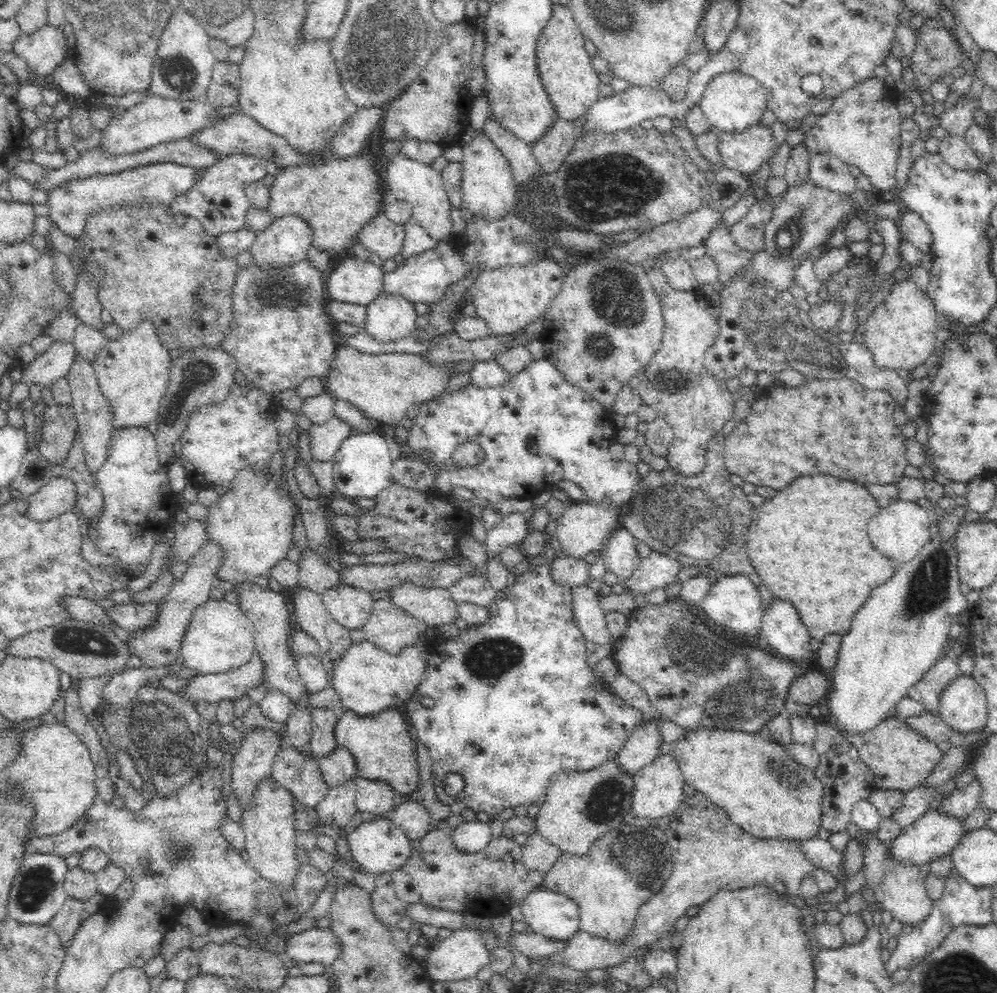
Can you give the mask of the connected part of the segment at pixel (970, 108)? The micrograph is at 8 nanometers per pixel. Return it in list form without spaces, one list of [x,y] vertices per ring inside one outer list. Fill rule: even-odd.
[[[961,96],[952,108],[947,108],[940,114],[939,126],[948,134],[964,137],[966,130],[972,126],[974,110],[980,107],[979,97]]]

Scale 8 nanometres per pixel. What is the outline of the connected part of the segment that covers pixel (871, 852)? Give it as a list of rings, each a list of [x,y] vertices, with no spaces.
[[[876,831],[868,844],[864,845],[863,871],[868,888],[874,891],[876,901],[882,904],[883,911],[890,911],[892,919],[899,920],[904,926],[916,925],[924,921],[932,911],[933,901],[929,898],[925,888],[925,878],[915,864],[900,864],[893,859],[890,845],[881,843],[876,838]]]

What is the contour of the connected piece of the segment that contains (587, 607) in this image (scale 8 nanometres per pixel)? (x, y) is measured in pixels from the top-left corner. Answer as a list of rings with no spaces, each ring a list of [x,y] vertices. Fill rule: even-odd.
[[[588,585],[572,586],[571,595],[575,608],[575,621],[585,640],[590,640],[596,646],[607,644],[611,638],[606,627],[604,610],[599,609],[598,592]]]

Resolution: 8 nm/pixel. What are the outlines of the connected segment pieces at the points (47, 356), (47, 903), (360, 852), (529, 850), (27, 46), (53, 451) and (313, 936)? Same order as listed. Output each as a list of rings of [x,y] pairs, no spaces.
[[[53,340],[49,348],[25,366],[22,383],[50,387],[59,378],[66,377],[75,361],[75,345],[71,342]]]
[[[41,852],[25,854],[9,893],[7,917],[18,923],[49,925],[50,920],[54,919],[69,898],[63,886],[68,872],[68,866],[62,856]]]
[[[384,816],[358,824],[354,830],[347,834],[347,839],[352,858],[362,866],[366,873],[374,876],[402,868],[413,851],[413,841],[406,836],[405,831],[398,828],[390,818]]]
[[[539,832],[528,833],[525,843],[521,846],[522,862],[529,871],[537,871],[544,876],[552,868],[552,864],[563,853],[549,840],[546,840]]]
[[[49,24],[30,34],[22,33],[13,46],[11,54],[22,57],[31,72],[44,76],[52,74],[72,52],[63,29]]]
[[[57,403],[44,410],[42,440],[38,442],[40,456],[54,465],[63,465],[74,446],[78,422],[73,406]]]
[[[310,928],[300,933],[295,933],[288,938],[288,946],[282,957],[288,964],[298,962],[320,962],[325,966],[326,974],[331,974],[332,962],[340,956],[342,941],[336,937],[330,928]]]

